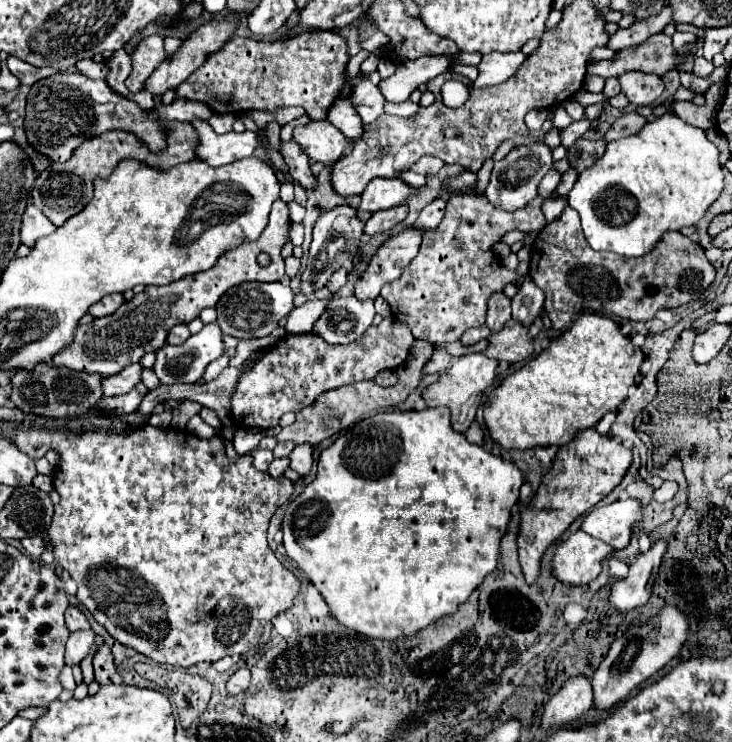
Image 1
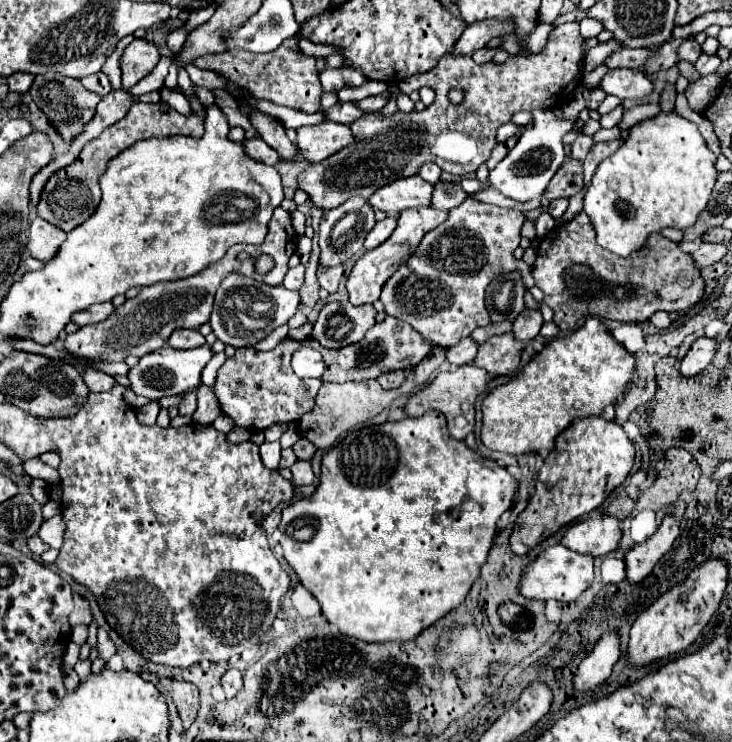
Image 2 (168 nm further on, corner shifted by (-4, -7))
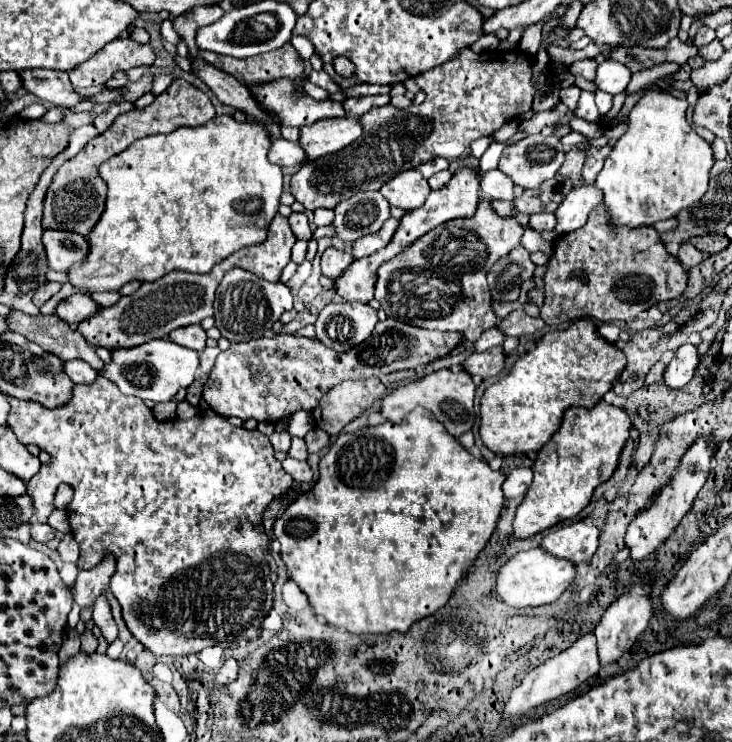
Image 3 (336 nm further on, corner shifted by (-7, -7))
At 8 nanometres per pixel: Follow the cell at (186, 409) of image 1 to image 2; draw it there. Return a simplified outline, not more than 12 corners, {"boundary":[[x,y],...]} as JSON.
{"boundary":[[196,390],[182,396],[180,414],[192,416],[196,410]]}

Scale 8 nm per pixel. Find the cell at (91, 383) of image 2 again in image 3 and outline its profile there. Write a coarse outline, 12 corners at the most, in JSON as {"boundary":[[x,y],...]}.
{"boundary":[[83,360],[63,364],[75,384],[93,384],[97,370]]}

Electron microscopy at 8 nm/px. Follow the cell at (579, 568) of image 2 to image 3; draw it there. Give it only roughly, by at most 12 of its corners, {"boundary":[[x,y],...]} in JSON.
{"boundary":[[543,548],[517,552],[497,576],[515,608],[551,604],[577,564]]}

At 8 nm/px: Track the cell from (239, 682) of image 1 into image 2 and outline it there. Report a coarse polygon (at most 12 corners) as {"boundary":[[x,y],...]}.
{"boundary":[[226,670],[220,684],[228,698],[242,690],[242,672]]}

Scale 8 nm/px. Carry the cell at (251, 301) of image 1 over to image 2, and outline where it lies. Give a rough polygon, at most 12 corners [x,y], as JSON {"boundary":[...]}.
{"boundary":[[230,272],[210,326],[234,348],[286,324],[298,292]]}

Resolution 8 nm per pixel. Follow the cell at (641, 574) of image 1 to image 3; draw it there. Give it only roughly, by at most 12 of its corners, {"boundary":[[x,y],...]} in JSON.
{"boundary":[[699,438],[655,502],[629,524],[631,560],[645,560],[675,532],[713,468]]}

